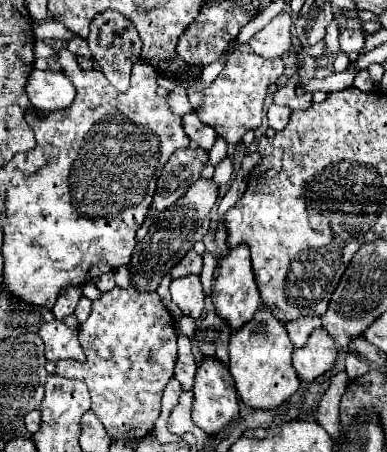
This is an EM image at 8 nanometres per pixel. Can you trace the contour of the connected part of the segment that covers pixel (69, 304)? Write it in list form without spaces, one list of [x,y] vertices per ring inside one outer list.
[[[72,286],[72,288],[64,290],[64,292],[58,296],[58,300],[56,300],[54,308],[52,308],[54,318],[56,318],[56,320],[64,320],[66,316],[70,316],[70,314],[76,310],[76,304],[78,304],[80,296],[82,296],[82,288],[80,288],[80,286]]]

